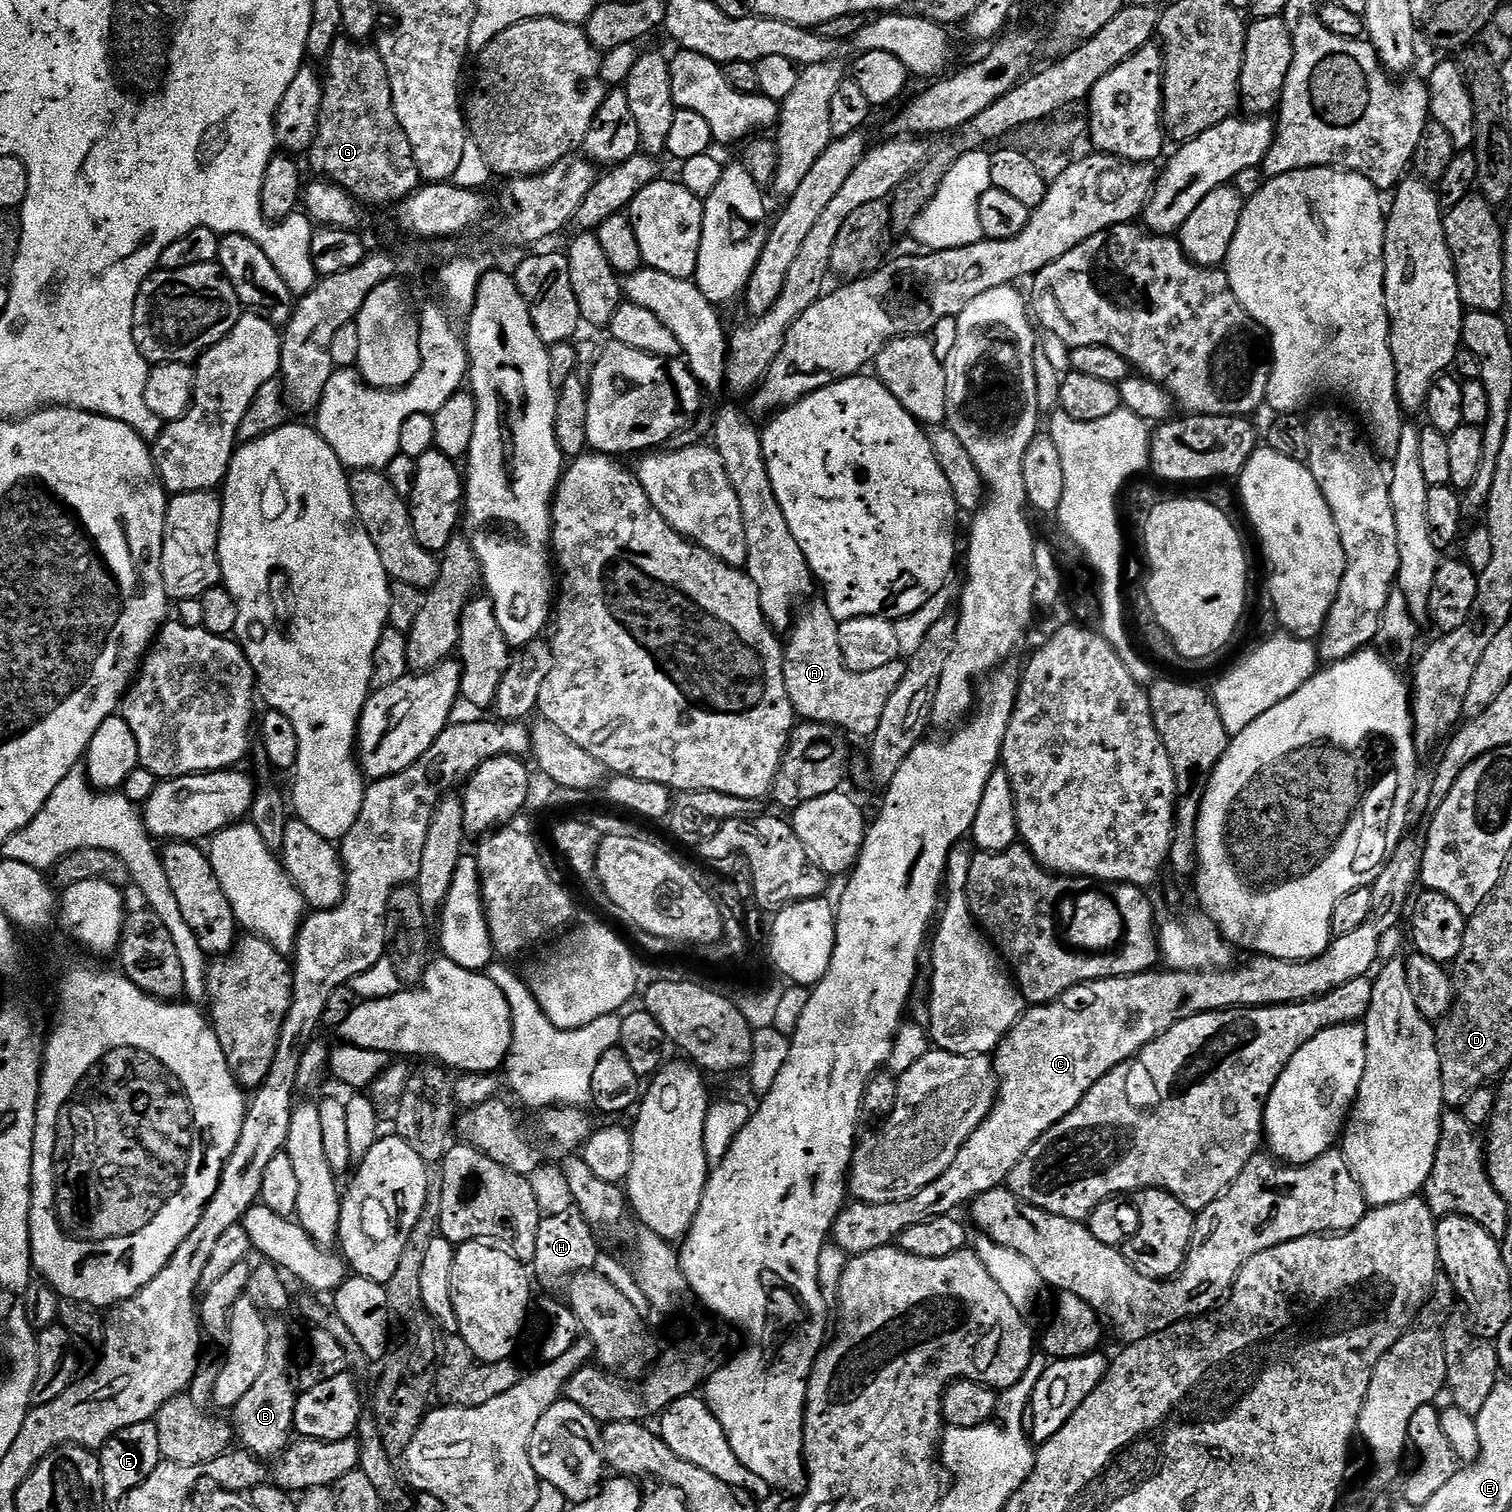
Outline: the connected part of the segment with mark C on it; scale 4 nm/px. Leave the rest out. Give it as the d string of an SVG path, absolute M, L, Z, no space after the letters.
M1405 838L1400 841L1392 853L1390 853L1388 861L1384 863L1380 873L1376 875L1376 881L1370 885L1372 890L1372 913L1370 918L1366 918L1366 922L1362 922L1362 926L1358 926L1358 930L1354 930L1352 936L1338 936L1329 944L1327 950L1315 960L1279 960L1273 956L1256 956L1253 959L1253 964L1246 968L1240 969L1238 972L1233 970L1209 970L1207 972L1174 972L1171 970L1153 970L1151 972L1143 972L1141 976L1119 976L1118 978L1106 978L1105 980L1091 980L1085 984L1074 986L1058 1000L1052 1001L1050 1004L1037 1004L1029 1007L1021 1016L1020 1021L1004 1035L1004 1041L996 1047L994 1055L991 1057L993 1068L996 1069L996 1082L998 1091L996 1094L996 1105L992 1108L992 1113L982 1122L982 1126L978 1126L978 1130L974 1134L970 1134L970 1138L962 1146L962 1150L958 1150L958 1158L954 1158L954 1162L950 1162L950 1170L946 1170L946 1174L942 1174L942 1178L938 1178L934 1182L930 1182L930 1186L926 1186L918 1194L914 1194L908 1200L902 1202L890 1202L889 1204L862 1204L859 1202L849 1203L838 1214L838 1218L834 1222L830 1233L831 1243L841 1249L848 1258L861 1256L870 1250L878 1250L879 1248L889 1247L893 1242L899 1241L900 1235L906 1230L910 1230L910 1226L921 1224L927 1220L933 1220L939 1216L951 1216L963 1206L971 1205L973 1200L976 1200L982 1194L986 1194L990 1190L1001 1187L1007 1181L1008 1176L1014 1170L1014 1166L1018 1166L1018 1162L1022 1162L1022 1158L1026 1154L1026 1150L1030 1150L1030 1146L1034 1146L1034 1142L1038 1142L1038 1138L1042 1138L1042 1134L1046 1134L1046 1130L1050 1130L1058 1122L1062 1122L1062 1118L1066 1118L1078 1106L1078 1102L1082 1102L1082 1098L1089 1090L1096 1085L1110 1070L1114 1070L1119 1064L1128 1064L1135 1057L1136 1053L1141 1048L1145 1048L1150 1042L1154 1042L1162 1034L1166 1034L1166 1030L1170 1030L1170 1026L1174 1026L1179 1020L1185 1020L1191 1016L1196 1016L1199 1012L1223 1012L1225 1008L1274 1008L1278 1004L1302 1004L1306 1000L1317 1000L1319 996L1330 994L1334 990L1338 990L1338 986L1346 986L1346 982L1354 982L1354 978L1362 978L1368 976L1369 973L1377 967L1379 956L1379 943L1382 941L1382 934L1386 934L1386 930L1397 927L1401 922L1400 919L1405 919L1406 909L1409 907L1410 901L1413 899L1414 891L1412 887L1417 887L1420 879L1420 867L1422 866L1422 858L1424 857L1424 849L1421 841L1418 839L1411 840Z

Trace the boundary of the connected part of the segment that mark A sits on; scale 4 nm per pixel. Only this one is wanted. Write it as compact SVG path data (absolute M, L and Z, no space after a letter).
M816 598L804 607L799 609L787 633L788 644L786 640L783 645L784 681L793 713L804 722L830 724L841 733L853 732L856 736L870 738L874 730L878 730L878 722L882 722L890 694L898 690L898 682L902 682L906 674L905 661L899 658L869 672L852 671L841 659L841 625L834 614L830 614L828 605Z

